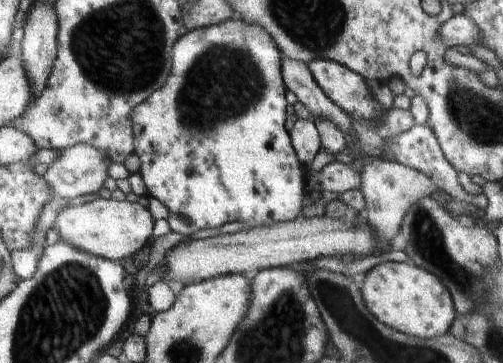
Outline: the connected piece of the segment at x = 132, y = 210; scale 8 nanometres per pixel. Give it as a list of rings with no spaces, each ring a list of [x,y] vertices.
[[[99,198],[82,205],[71,201],[70,207],[64,207],[58,213],[55,228],[60,239],[84,253],[104,257],[106,259],[122,260],[132,253],[136,253],[140,247],[144,247],[154,231],[154,221],[148,213],[148,208],[138,201],[120,201],[113,198]]]

